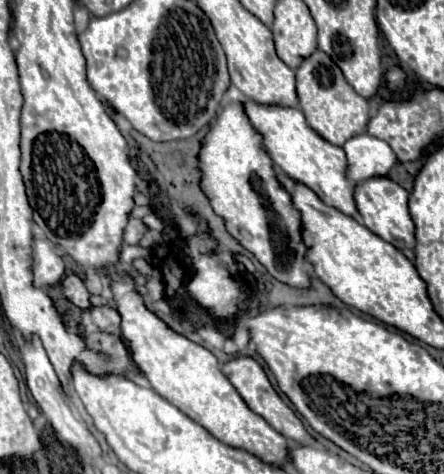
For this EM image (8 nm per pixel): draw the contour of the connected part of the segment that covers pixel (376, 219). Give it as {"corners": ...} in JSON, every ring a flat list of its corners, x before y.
{"corners":[[374,176,362,180,354,188,354,202,360,220,366,228,378,234,382,240,394,244,396,248,414,248,414,222,408,214,408,192,394,180,386,176]]}

